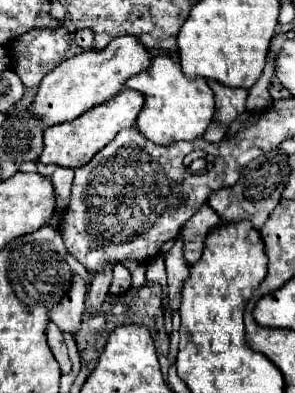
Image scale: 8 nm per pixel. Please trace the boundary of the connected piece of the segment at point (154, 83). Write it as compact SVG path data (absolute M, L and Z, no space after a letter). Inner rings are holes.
M156 55L148 69L132 75L126 83L144 95L144 107L138 115L140 133L156 145L170 145L176 141L192 141L202 137L214 117L214 95L204 79L188 79L180 71L180 63L170 55Z

